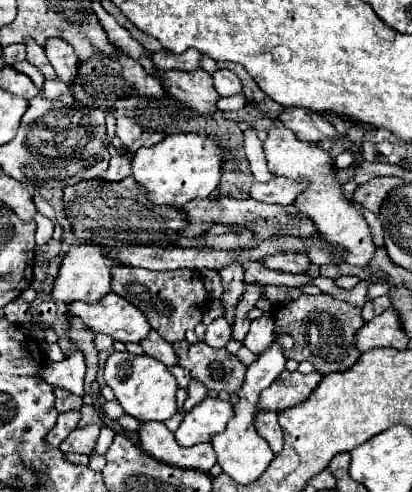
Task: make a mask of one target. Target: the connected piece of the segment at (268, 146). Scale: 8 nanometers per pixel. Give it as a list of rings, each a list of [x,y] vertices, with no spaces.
[[[271,125],[267,129],[263,151],[265,151],[267,167],[273,175],[281,175],[291,181],[307,181],[307,189],[301,195],[297,195],[293,205],[313,221],[319,235],[325,241],[333,243],[333,247],[341,247],[345,251],[345,263],[361,267],[361,269],[369,269],[369,263],[375,255],[375,243],[371,237],[371,229],[365,217],[361,215],[361,211],[357,211],[353,203],[345,199],[343,185],[335,179],[333,157],[329,155],[329,151],[321,145],[295,139],[293,131],[285,129],[283,125]]]

